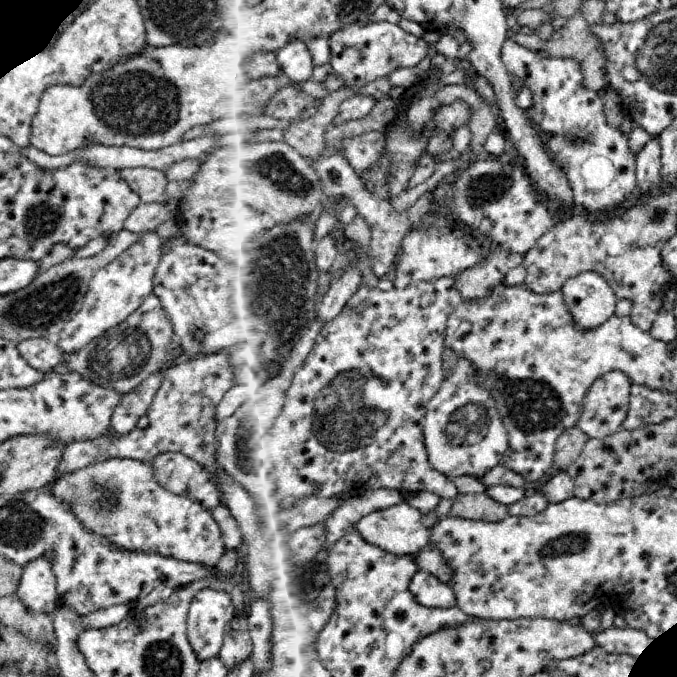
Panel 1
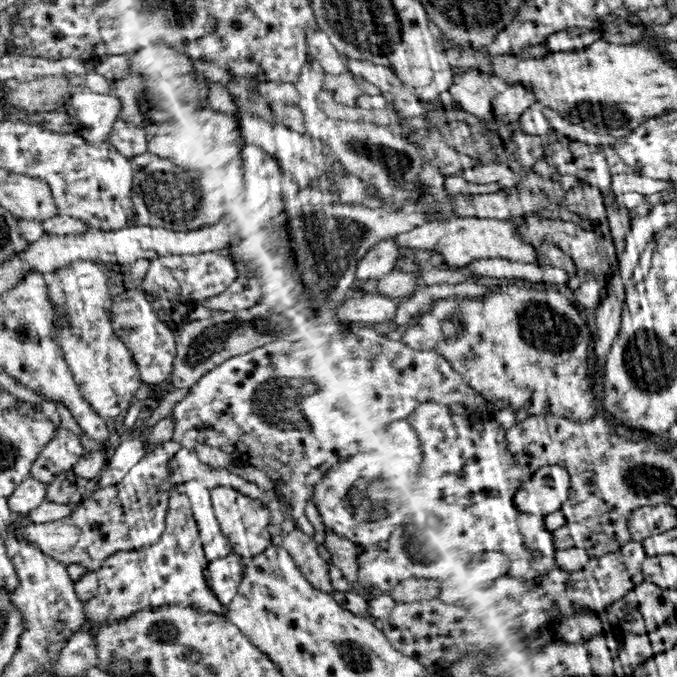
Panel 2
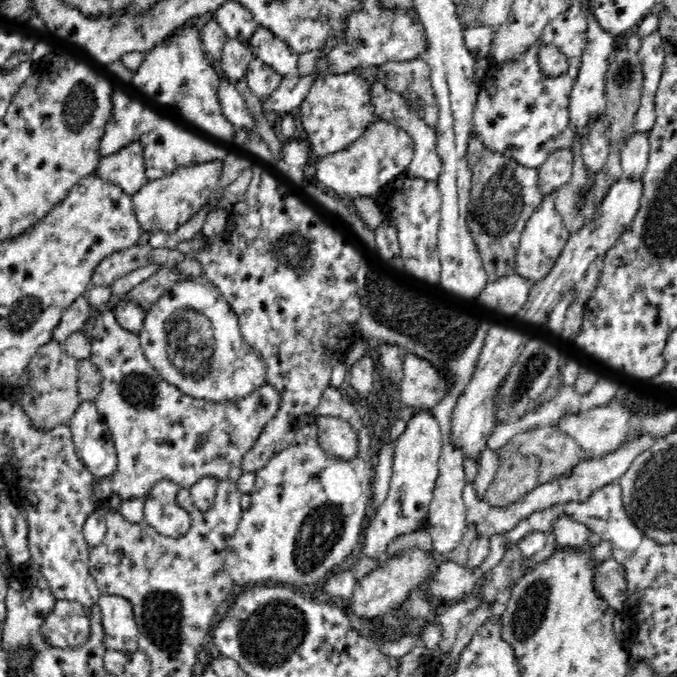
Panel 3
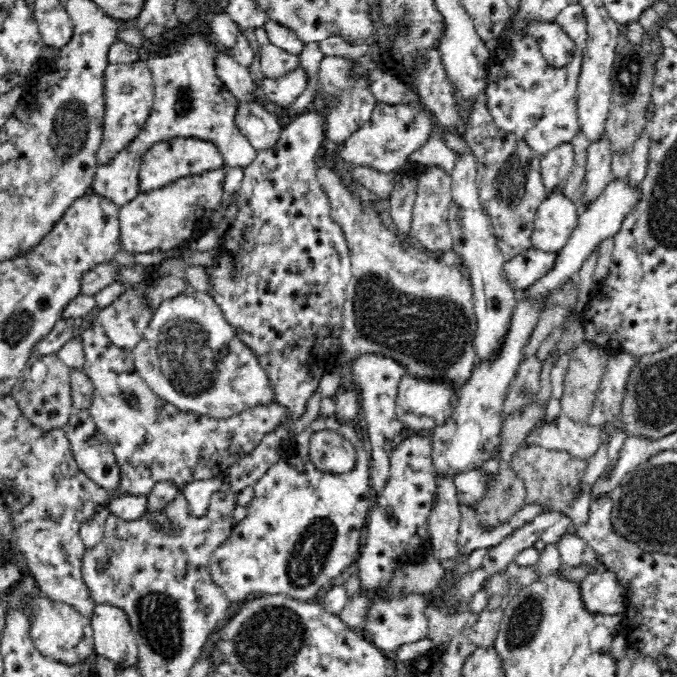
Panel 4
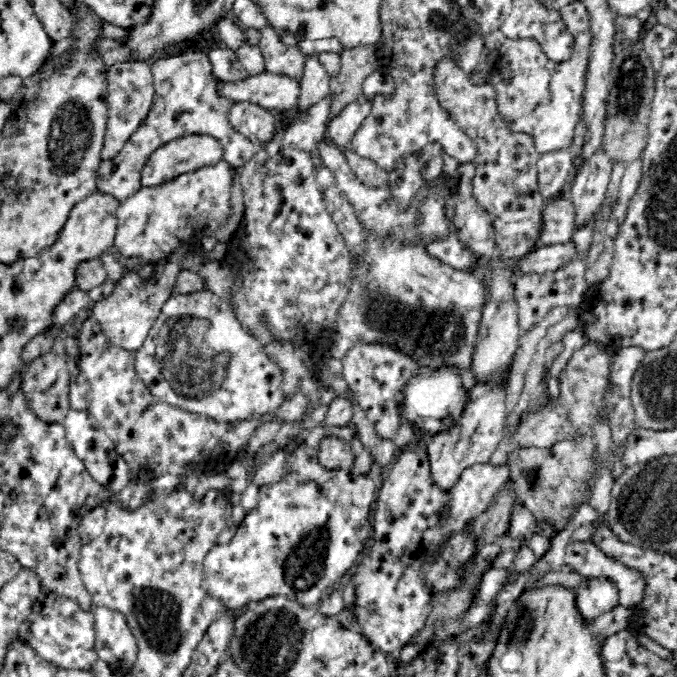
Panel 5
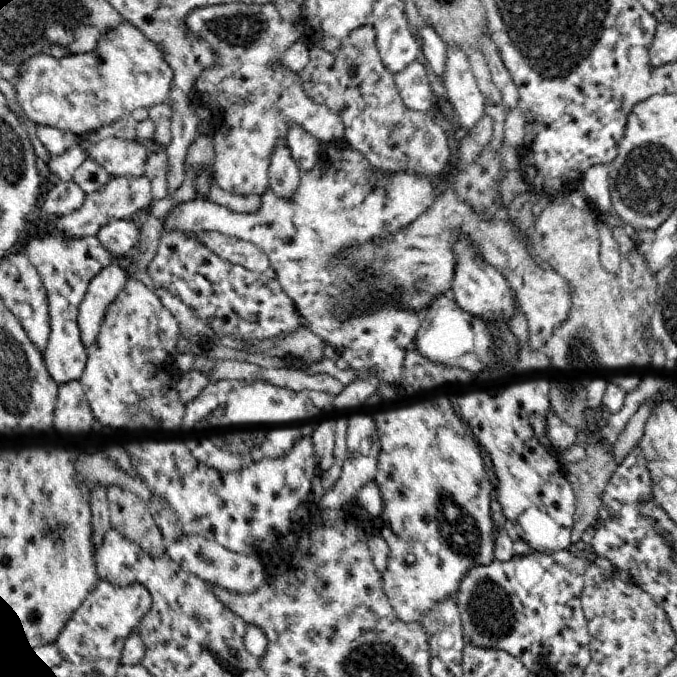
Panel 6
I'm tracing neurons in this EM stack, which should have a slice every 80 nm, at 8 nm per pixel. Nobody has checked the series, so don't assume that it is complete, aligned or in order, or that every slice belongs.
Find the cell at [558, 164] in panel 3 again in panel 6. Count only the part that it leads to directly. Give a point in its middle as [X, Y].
[415, 91]

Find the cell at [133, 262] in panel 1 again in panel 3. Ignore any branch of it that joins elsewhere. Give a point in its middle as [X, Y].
[544, 238]

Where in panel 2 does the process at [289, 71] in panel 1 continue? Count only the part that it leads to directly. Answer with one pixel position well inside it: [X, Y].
[516, 97]

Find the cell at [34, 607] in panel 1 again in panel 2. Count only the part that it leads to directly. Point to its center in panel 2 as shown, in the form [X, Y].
[49, 253]

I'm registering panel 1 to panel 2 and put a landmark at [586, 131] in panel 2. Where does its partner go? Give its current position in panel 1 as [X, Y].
[362, 22]

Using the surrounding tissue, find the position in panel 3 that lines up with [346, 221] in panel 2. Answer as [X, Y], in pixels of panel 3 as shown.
[461, 351]

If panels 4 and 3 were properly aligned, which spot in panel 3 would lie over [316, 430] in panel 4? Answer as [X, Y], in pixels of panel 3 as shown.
[324, 415]

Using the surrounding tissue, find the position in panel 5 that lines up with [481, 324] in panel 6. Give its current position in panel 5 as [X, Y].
[474, 400]

